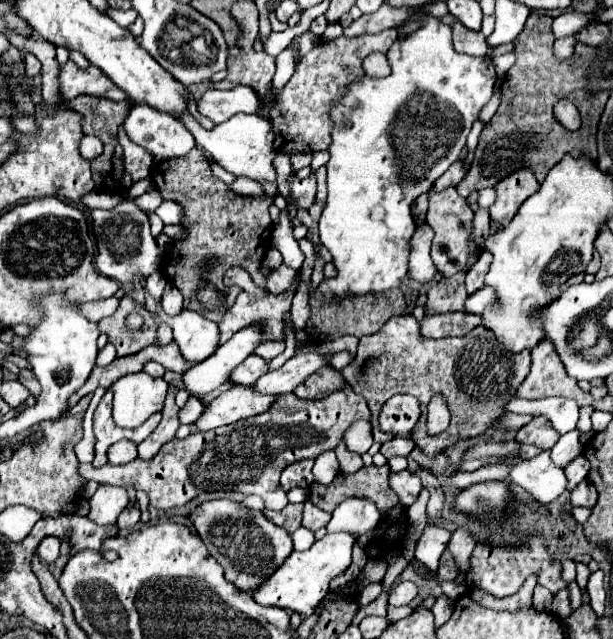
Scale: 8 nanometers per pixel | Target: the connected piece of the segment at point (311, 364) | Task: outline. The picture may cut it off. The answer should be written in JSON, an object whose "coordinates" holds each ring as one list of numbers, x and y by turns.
{"coordinates":[[311,352,311,354,295,354,279,370,263,374,253,384,253,390,257,390,259,394,293,392,309,374,313,374,321,366,329,364,329,358,331,356,319,356,315,352]]}

